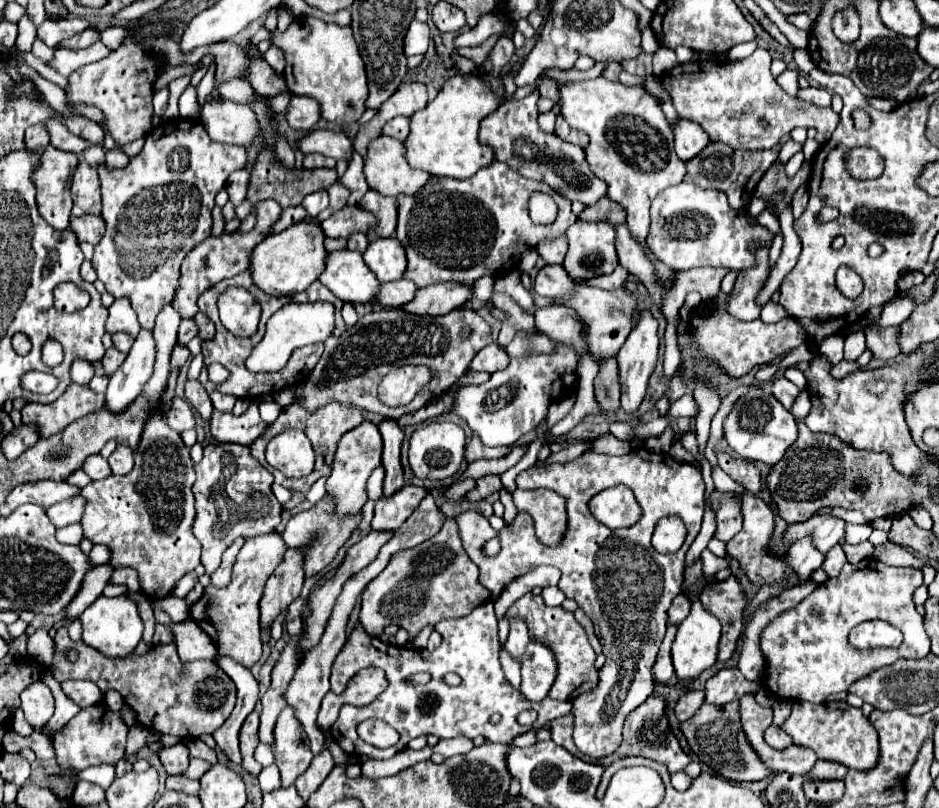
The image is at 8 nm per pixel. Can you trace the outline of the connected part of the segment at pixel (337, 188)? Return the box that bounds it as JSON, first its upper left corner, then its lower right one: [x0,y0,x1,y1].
[318,182,350,222]

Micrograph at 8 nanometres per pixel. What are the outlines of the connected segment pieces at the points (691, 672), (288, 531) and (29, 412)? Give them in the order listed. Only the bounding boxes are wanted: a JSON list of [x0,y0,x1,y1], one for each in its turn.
[[672,600,720,681],[282,498,360,576],[22,384,104,438]]

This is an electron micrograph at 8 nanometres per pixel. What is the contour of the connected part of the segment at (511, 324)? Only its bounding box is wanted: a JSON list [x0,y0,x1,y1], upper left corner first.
[492,296,542,348]

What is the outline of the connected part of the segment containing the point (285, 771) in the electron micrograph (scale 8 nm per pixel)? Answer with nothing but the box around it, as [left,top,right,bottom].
[274,706,312,788]

